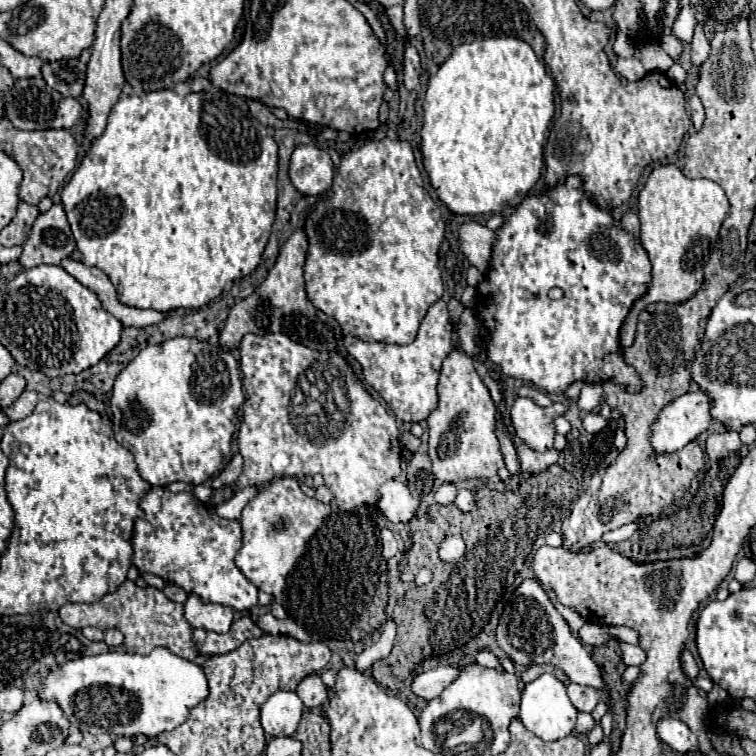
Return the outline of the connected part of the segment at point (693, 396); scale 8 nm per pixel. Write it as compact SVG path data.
M691 391L685 393L681 397L677 397L675 401L671 401L669 405L665 405L661 409L661 413L657 415L655 423L651 425L651 435L649 435L649 443L653 453L661 455L661 453L675 453L679 449L683 449L687 443L691 443L699 433L707 431L711 415L709 415L709 397L703 391Z

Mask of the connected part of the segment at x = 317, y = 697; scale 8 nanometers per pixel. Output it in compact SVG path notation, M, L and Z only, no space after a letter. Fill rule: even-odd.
M309 675L299 681L295 693L301 697L305 707L319 707L327 701L327 687L323 685L319 675Z

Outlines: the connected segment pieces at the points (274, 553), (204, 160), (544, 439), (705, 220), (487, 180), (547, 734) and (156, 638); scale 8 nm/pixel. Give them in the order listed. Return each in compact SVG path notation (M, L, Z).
M281 477L275 479L271 485L263 487L243 509L241 513L241 527L243 527L243 545L235 555L235 565L241 569L241 573L261 591L273 595L275 599L281 597L285 589L285 579L293 571L297 559L303 555L307 541L313 537L313 533L321 527L321 523L331 515L331 507L307 497L301 489L299 483L291 477Z
M153 91L141 97L129 95L119 99L107 119L105 133L91 145L89 153L81 161L79 169L73 173L71 181L63 187L61 199L63 207L77 241L77 249L83 255L85 265L99 267L107 273L111 283L117 289L117 299L123 305L135 309L157 309L157 311L171 311L171 309L199 309L221 295L223 287L231 281L237 281L249 275L261 261L265 245L271 235L271 227L275 221L278 196L278 145L269 133L251 113L245 99L237 95L229 95L225 91L203 91L203 93L189 93L177 95L173 91Z
M517 397L511 407L511 421L515 437L519 437L533 451L547 451L553 447L555 427L553 417L563 415L567 405L553 403L551 407L539 407L527 397Z
M661 165L649 173L639 193L639 239L653 263L653 281L649 291L635 301L621 327L623 347L633 345L638 316L649 303L687 301L701 287L711 241L717 241L727 213L729 201L717 183L709 179L689 179L675 165Z
M491 37L463 43L451 51L449 59L429 79L423 107L421 151L431 187L453 213L501 213L505 207L517 205L533 189L543 169L543 145L555 113L553 91L555 81L545 73L545 65L535 57L533 49L521 39Z
M541 675L541 677L537 677L535 681L531 681L531 683L527 683L523 687L519 719L539 739L543 739L543 741L557 741L557 739L567 737L573 731L573 727L575 727L575 717L577 717L577 709L573 707L573 703L567 697L565 683L559 681L557 677Z
M125 581L115 593L105 595L97 603L67 603L63 605L63 621L75 629L83 627L97 627L105 629L119 629L125 635L125 649L127 653L149 655L155 647L167 647L171 653L183 659L195 659L199 655L197 645L193 643L193 627L187 625L183 617L183 605L169 601L161 591L155 587L141 589L131 581Z

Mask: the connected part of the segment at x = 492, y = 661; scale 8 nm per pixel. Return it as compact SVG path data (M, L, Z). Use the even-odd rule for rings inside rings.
M479 651L479 653L477 653L477 663L479 663L479 665L485 665L485 667L489 667L489 669L501 669L501 671L503 671L499 659L497 659L491 651Z

